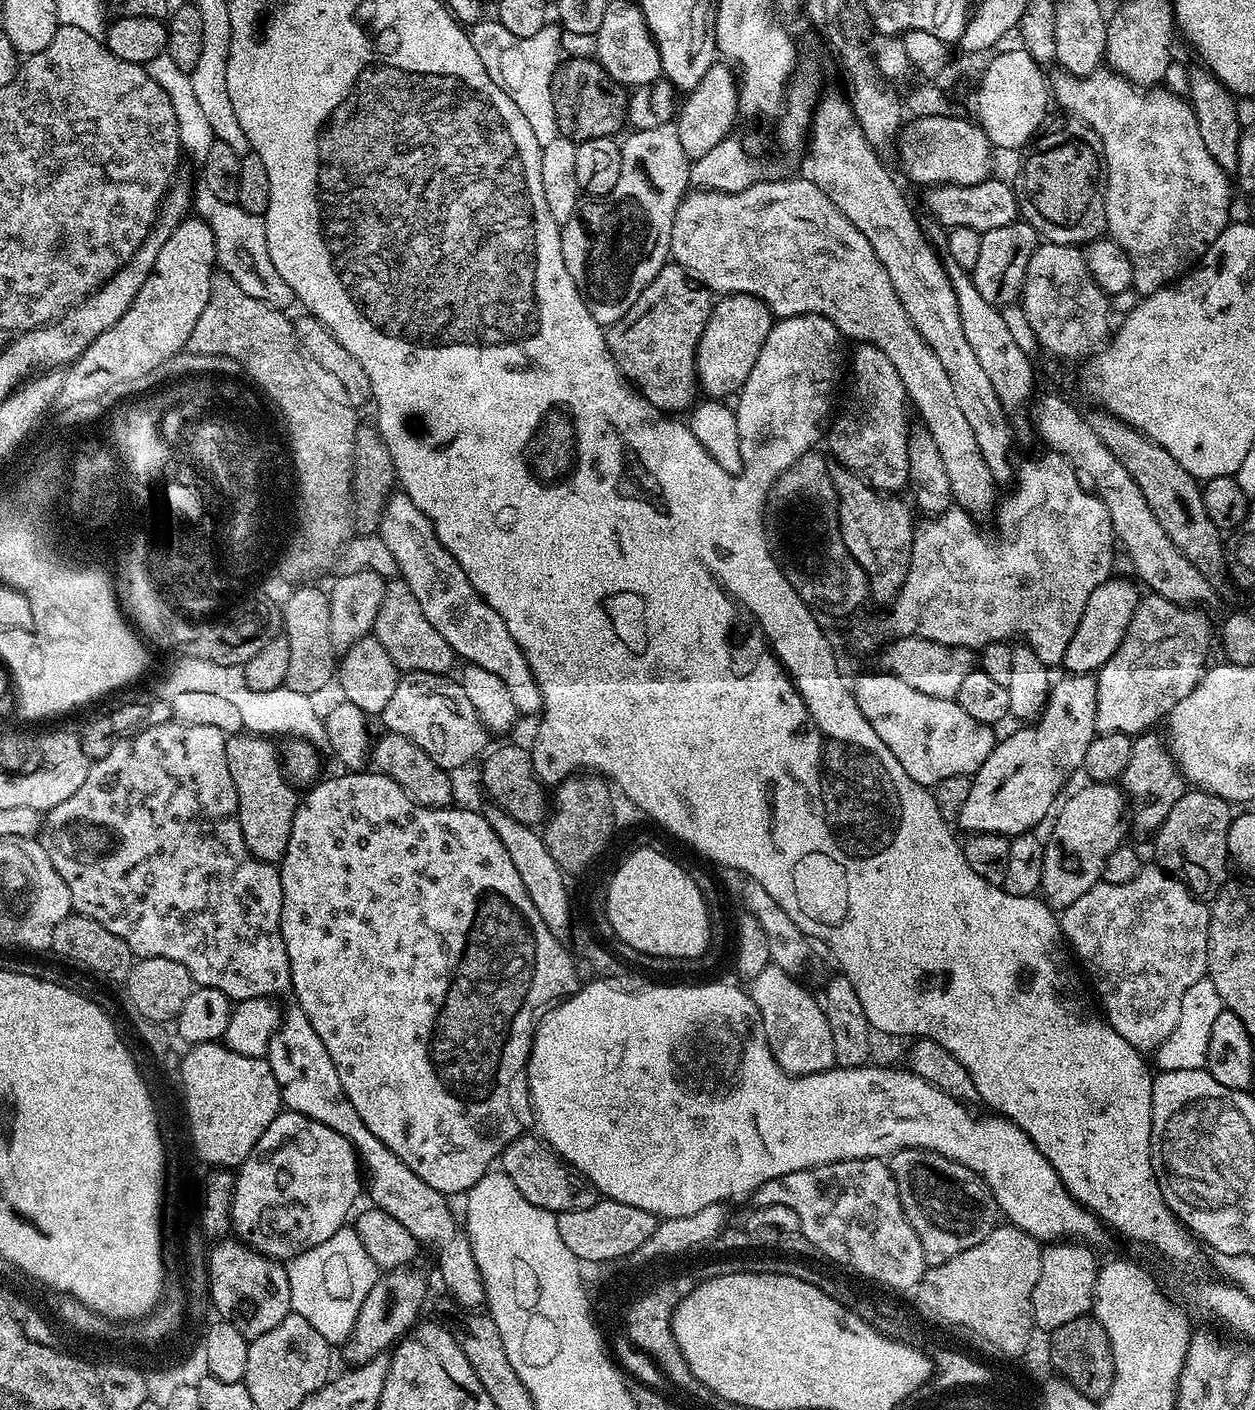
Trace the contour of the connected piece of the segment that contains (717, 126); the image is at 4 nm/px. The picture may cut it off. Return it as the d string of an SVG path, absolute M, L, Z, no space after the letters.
M724 62L712 64L694 91L685 95L674 122L688 159L705 157L718 142L727 139L739 114L739 83L735 71Z

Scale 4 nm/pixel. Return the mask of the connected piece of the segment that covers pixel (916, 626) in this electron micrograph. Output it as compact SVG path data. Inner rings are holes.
M1051 450L1045 451L1045 456L1040 456L1037 460L1028 460L1024 465L1017 467L1014 472L1014 487L1008 497L999 501L994 513L996 520L996 541L987 540L980 533L977 521L968 512L959 506L953 506L941 512L938 516L924 518L924 521L915 525L913 534L912 557L909 560L908 573L905 582L900 588L895 598L890 603L892 613L881 622L880 628L884 632L893 632L893 637L917 636L930 642L938 642L946 646L958 646L959 648L971 648L979 650L991 640L1011 641L1012 635L1017 632L1021 636L1023 643L1038 654L1038 658L1049 666L1059 665L1066 654L1066 646L1070 646L1070 638L1074 638L1074 630L1078 630L1078 622L1082 618L1082 610L1086 610L1086 602L1090 599L1090 594L1102 586L1112 575L1112 544L1114 548L1114 537L1112 535L1112 523L1110 514L1106 510L1104 503L1093 494L1085 490L1078 478L1076 471L1072 468L1067 456L1060 455L1059 452Z

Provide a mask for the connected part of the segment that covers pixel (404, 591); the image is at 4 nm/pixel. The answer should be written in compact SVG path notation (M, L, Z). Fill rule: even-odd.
M392 578L384 585L382 606L378 606L378 618L374 622L372 632L386 646L386 654L394 658L396 667L401 673L429 672L430 674L448 674L453 670L452 663L457 663L458 657L452 651L450 642L430 626L426 614L422 614L422 606L418 606L418 598L410 591L410 586L399 578Z

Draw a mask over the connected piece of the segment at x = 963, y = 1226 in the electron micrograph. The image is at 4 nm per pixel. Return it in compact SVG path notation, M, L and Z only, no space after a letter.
M907 1148L892 1155L890 1167L898 1186L902 1210L910 1226L914 1226L918 1242L922 1242L925 1265L950 1262L954 1254L978 1246L978 1242L997 1227L996 1199L988 1183L958 1161L924 1148Z

